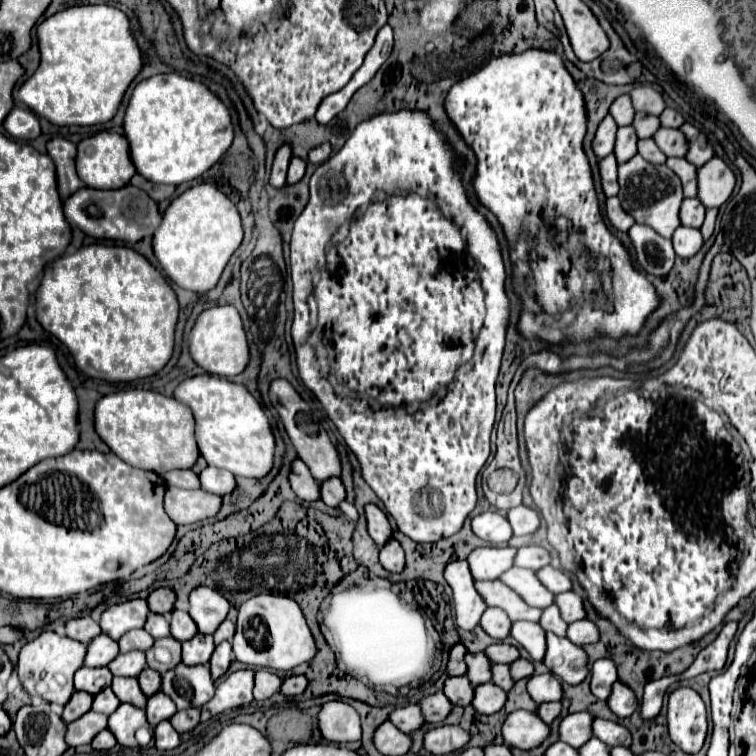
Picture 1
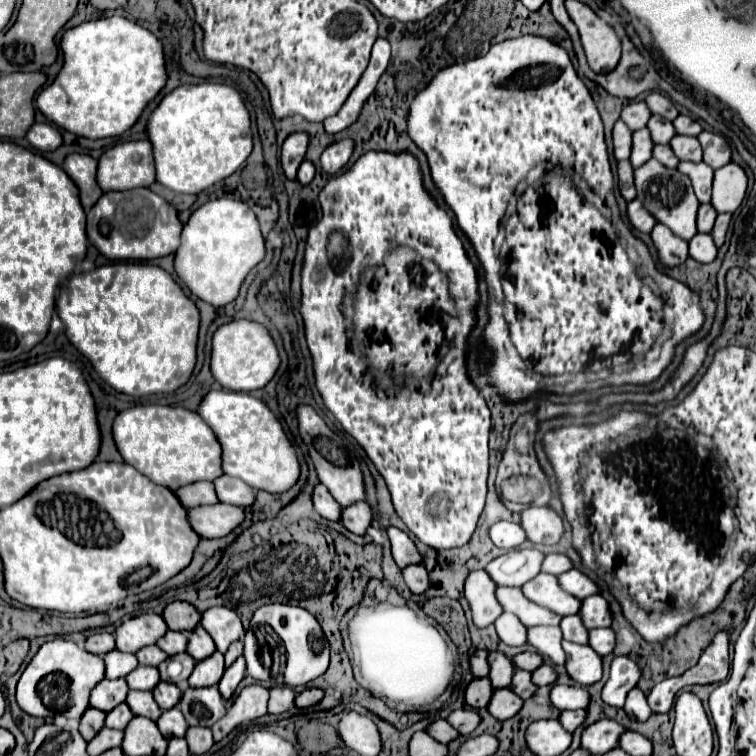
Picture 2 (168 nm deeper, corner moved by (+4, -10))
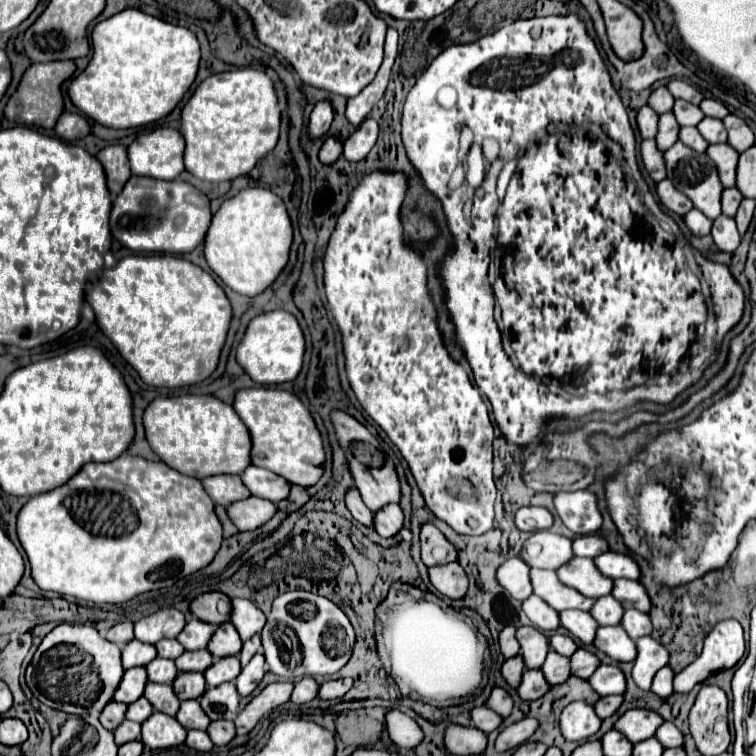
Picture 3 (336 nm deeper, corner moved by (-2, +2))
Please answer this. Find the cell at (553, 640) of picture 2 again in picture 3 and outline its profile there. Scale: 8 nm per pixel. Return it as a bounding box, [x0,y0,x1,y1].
[561,610,599,646]

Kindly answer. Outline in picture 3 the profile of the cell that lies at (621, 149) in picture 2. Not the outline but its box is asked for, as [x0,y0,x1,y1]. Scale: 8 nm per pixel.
[637,106,657,138]

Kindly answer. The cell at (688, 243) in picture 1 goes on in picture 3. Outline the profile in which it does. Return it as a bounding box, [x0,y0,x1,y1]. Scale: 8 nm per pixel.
[711,216,741,252]

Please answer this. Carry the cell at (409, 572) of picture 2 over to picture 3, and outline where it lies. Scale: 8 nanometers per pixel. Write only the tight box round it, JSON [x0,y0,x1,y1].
[429,564,469,600]

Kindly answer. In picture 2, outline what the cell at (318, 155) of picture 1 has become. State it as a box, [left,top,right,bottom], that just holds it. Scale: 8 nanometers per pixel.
[321,140,353,174]

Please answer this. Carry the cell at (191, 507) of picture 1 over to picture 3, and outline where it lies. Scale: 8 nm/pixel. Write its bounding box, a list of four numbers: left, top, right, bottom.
[227,496,277,532]

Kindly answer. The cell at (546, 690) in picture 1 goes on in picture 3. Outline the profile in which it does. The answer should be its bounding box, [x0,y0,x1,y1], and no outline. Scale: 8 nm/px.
[589,666,627,694]

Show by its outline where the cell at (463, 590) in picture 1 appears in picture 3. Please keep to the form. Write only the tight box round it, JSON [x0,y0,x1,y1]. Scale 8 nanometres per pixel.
[497,558,533,600]

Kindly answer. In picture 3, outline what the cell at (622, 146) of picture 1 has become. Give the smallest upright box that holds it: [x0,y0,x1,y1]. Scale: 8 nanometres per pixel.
[655,112,679,150]

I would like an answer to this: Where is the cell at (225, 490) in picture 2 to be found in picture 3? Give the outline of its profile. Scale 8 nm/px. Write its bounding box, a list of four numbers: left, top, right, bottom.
[241,466,291,504]

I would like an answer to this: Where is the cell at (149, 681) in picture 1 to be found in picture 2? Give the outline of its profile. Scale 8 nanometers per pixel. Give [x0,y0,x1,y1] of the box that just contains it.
[151,682,181,710]

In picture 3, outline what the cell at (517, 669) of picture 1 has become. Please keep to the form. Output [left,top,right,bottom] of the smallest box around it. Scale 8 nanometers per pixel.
[571,650,601,680]

